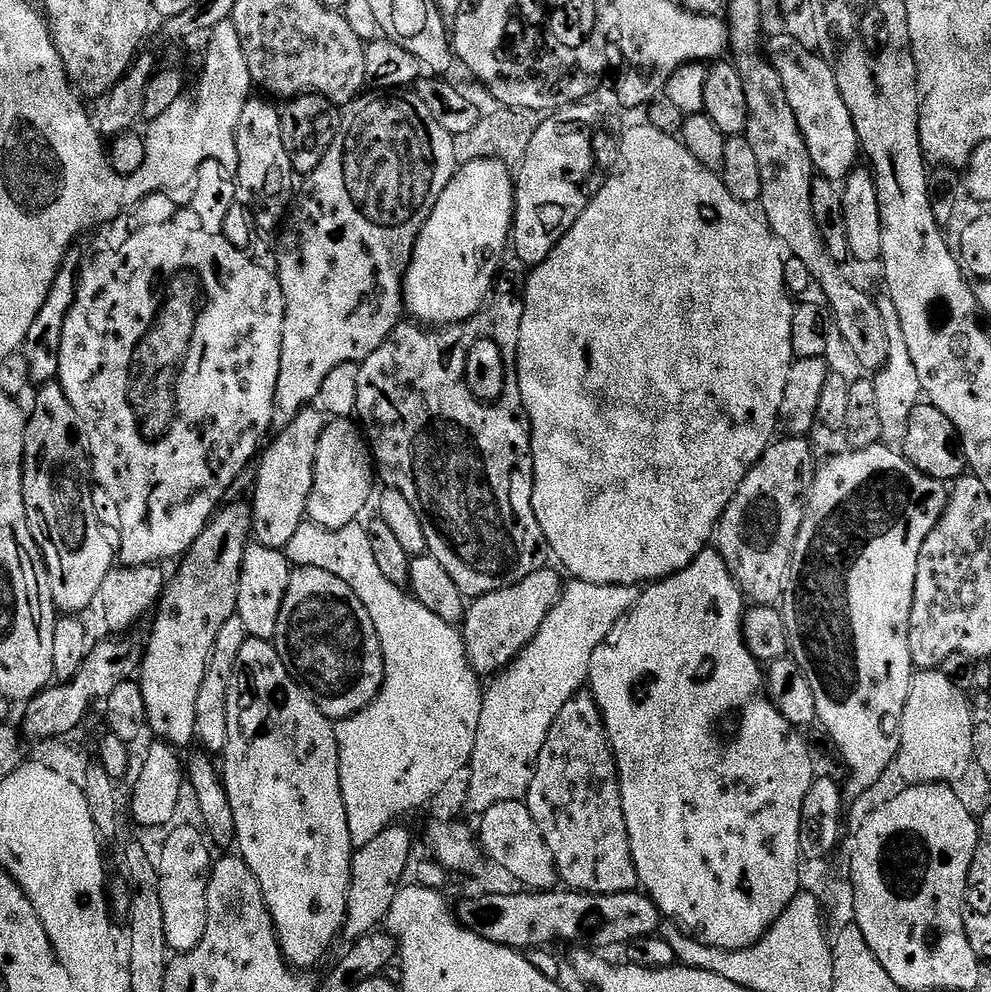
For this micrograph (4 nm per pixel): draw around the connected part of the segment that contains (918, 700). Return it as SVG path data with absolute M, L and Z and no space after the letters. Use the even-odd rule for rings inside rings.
M920 670L913 675L910 698L906 698L906 710L900 723L900 752L895 766L908 786L913 784L947 784L960 780L973 767L972 758L972 708L963 696L961 685L950 682L942 670Z

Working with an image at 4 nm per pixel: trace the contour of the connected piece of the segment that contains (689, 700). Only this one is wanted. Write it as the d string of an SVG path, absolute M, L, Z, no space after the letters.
M705 550L698 553L695 560L691 560L682 571L675 572L673 576L668 576L664 580L649 583L643 591L637 595L636 604L628 611L627 616L623 616L617 622L614 630L610 630L607 638L600 643L598 650L594 650L594 654L590 658L587 683L593 700L596 701L596 705L600 708L600 716L604 719L604 729L608 735L608 744L612 748L613 758L616 759L616 776L620 779L620 793L622 794L622 814L626 818L626 830L630 838L630 850L632 851L634 866L636 867L636 879L639 887L656 903L656 909L659 910L661 917L665 921L675 924L684 935L694 938L703 944L709 944L711 948L725 948L728 952L736 952L739 948L749 948L751 944L758 943L772 929L774 922L786 910L786 906L790 906L793 898L800 895L802 891L802 885L800 885L800 864L802 865L800 827L802 826L802 802L806 802L806 794L810 790L814 779L814 773L812 773L812 752L808 749L807 742L800 737L803 735L792 727L792 723L776 709L771 700L767 699L765 693L761 691L766 684L765 673L762 671L760 661L754 659L744 641L746 597L740 591L739 586L736 585L736 580L730 574L724 559L720 557L719 551Z

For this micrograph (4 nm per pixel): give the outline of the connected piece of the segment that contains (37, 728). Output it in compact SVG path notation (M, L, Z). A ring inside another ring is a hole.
M116 634L108 638L112 640L104 640L101 644L93 643L73 680L59 686L49 686L27 701L23 705L23 739L47 742L70 737L71 732L87 718L92 704L99 705L107 700L114 686L118 686L124 680L133 679L143 661L146 644L143 639L139 640L132 635L136 634Z

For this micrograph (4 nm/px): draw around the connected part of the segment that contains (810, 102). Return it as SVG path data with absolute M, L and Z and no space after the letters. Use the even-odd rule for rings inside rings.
M776 36L767 41L766 55L774 70L778 72L778 78L782 80L782 86L786 90L786 102L790 102L790 110L794 110L794 118L798 118L798 130L802 130L802 138L810 150L813 169L823 179L833 182L843 181L844 177L851 174L861 159L862 149L860 139L854 130L854 122L846 102L842 98L842 90L838 90L838 82L834 78L834 70L820 55L819 51L804 48L800 40L792 36Z

